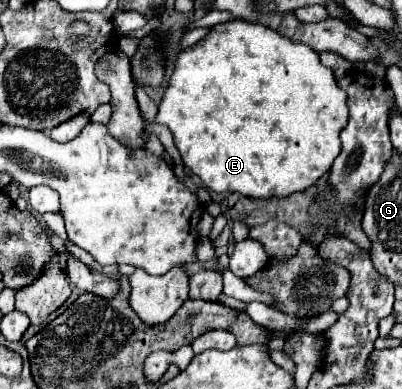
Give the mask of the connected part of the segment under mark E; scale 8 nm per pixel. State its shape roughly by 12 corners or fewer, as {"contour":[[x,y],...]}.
{"contour":[[261,23],[177,55],[155,121],[207,189],[305,191],[347,105]]}

